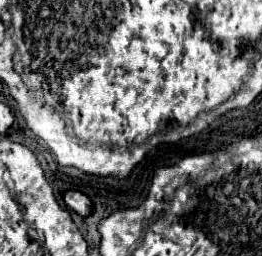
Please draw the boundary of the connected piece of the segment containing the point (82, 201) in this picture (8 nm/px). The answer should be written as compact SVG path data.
M71 189L71 191L67 191L65 193L65 203L67 203L67 207L69 209L73 209L77 215L81 215L81 217L89 217L91 215L91 211L93 211L93 205L91 205L91 199L87 197L87 195L83 195L81 191L75 191L75 189Z

